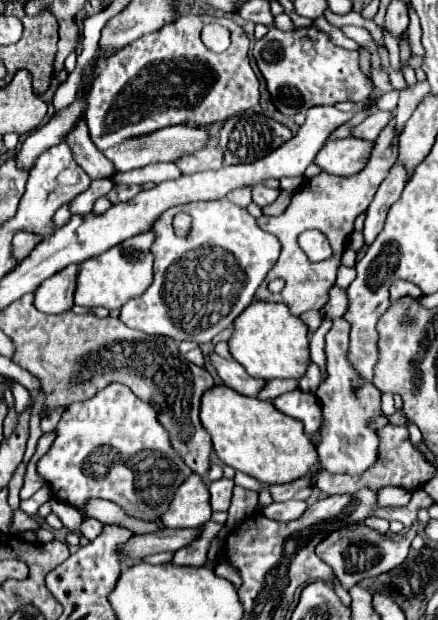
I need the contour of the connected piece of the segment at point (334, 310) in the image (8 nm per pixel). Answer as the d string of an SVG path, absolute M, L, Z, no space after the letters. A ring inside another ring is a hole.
M334 286L332 292L330 292L330 300L320 310L320 314L322 314L322 318L332 318L334 320L334 318L344 316L346 310L348 310L348 294L346 294L346 290Z

